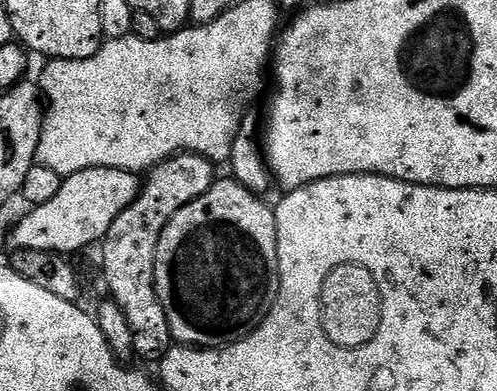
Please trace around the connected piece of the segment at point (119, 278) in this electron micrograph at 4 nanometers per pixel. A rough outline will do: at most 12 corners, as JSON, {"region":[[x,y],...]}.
{"region":[[192,151],[146,172],[102,240],[110,298],[135,353],[173,346],[155,284],[165,225],[209,193],[216,164]]}

